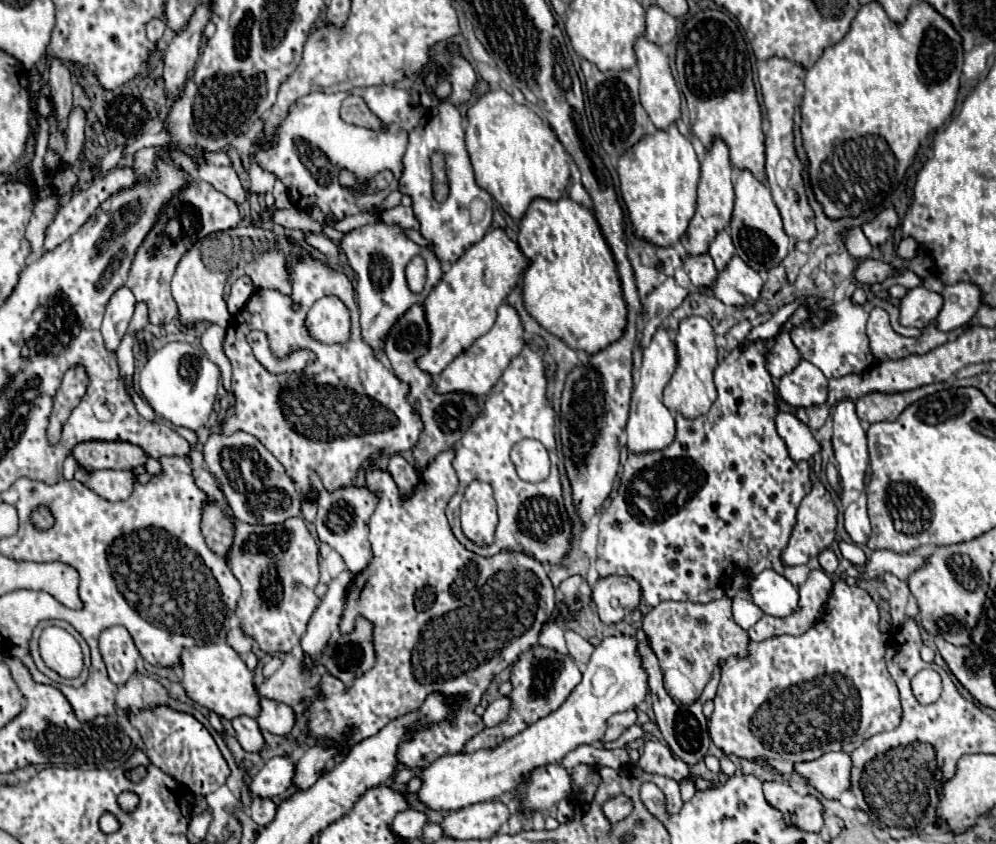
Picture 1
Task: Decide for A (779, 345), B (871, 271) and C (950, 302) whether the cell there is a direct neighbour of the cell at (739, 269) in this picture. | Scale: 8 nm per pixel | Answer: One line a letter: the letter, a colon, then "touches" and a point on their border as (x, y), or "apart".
A: apart
B: apart
C: apart

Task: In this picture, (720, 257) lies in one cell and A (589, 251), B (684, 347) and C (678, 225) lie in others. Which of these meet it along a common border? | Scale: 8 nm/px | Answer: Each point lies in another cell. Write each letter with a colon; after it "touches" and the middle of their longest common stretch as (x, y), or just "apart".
A: apart
B: apart
C: apart

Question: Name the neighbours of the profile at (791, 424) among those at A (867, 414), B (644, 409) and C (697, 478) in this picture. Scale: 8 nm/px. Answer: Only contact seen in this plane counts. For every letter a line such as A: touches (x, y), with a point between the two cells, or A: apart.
A: apart
B: apart
C: touches (785, 443)

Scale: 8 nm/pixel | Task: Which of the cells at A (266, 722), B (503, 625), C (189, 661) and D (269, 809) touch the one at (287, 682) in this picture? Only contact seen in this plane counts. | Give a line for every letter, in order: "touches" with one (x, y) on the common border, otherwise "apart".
A: touches (270, 698)
B: touches (317, 687)
C: touches (254, 685)
D: apart

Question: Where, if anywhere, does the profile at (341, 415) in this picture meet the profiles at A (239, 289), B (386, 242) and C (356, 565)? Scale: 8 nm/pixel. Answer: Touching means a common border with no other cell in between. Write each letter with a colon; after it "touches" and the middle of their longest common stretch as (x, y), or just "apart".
A: touches (245, 303)
B: touches (361, 331)
C: touches (336, 489)

